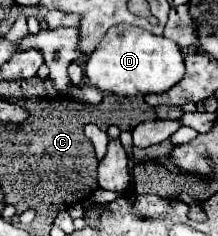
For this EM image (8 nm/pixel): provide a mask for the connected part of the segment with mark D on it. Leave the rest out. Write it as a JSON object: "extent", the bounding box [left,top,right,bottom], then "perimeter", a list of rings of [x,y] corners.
{"extent":[85,24,185,96],"perimeter":[[[121,24],[107,30],[105,38],[89,56],[85,64],[85,74],[91,86],[103,92],[119,96],[147,96],[161,94],[175,86],[185,74],[185,64],[183,54],[173,40],[165,36],[155,36],[139,26]]]}

